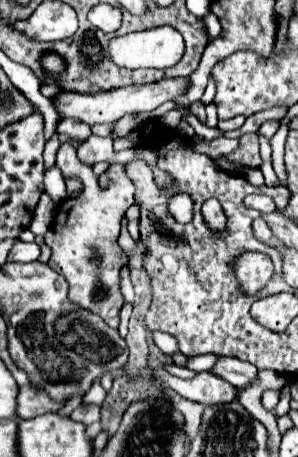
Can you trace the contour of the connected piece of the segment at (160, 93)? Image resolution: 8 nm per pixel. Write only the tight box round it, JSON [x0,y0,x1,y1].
[53,78,187,126]

